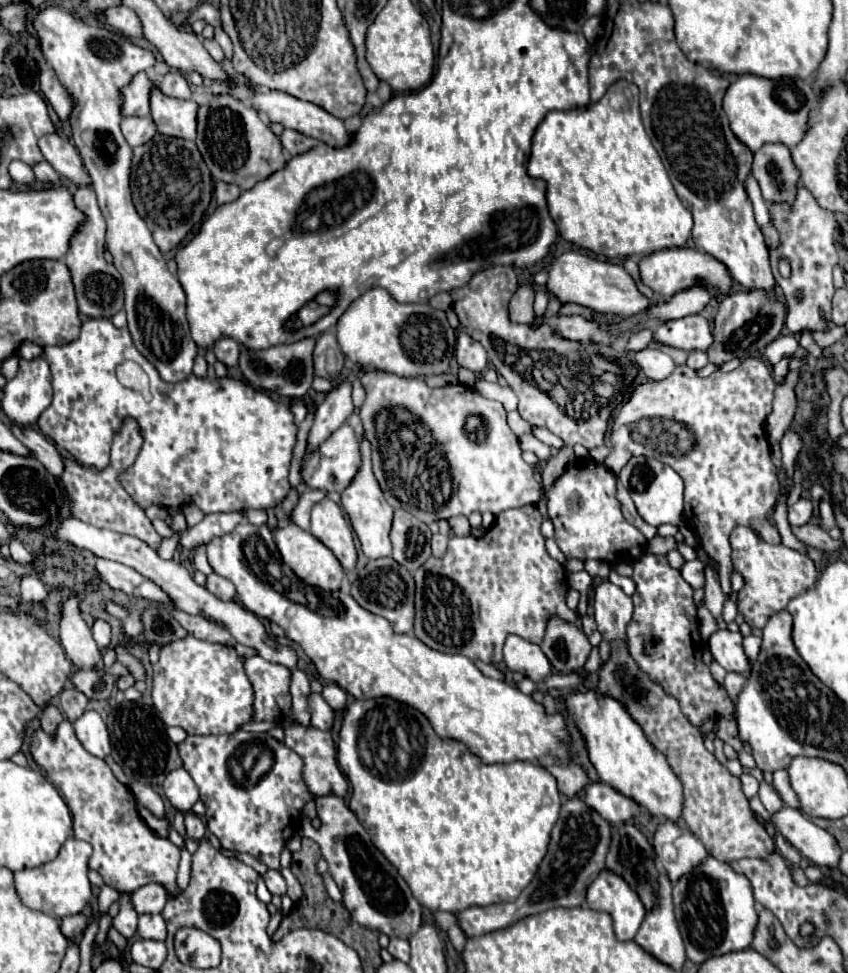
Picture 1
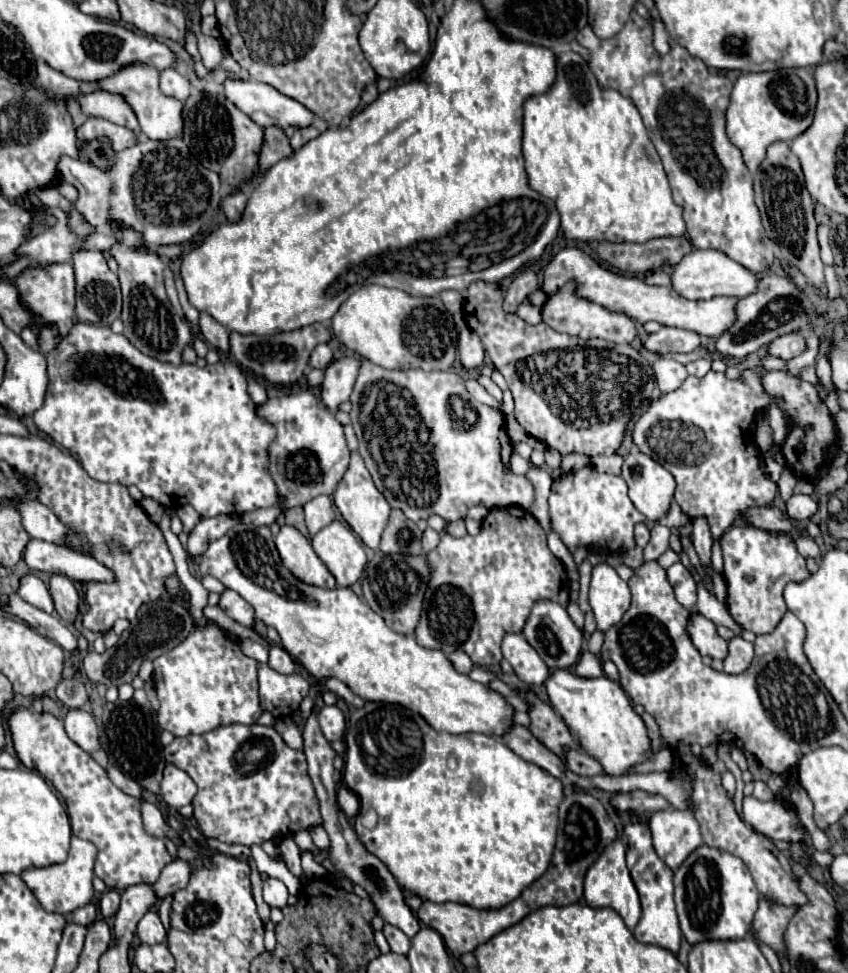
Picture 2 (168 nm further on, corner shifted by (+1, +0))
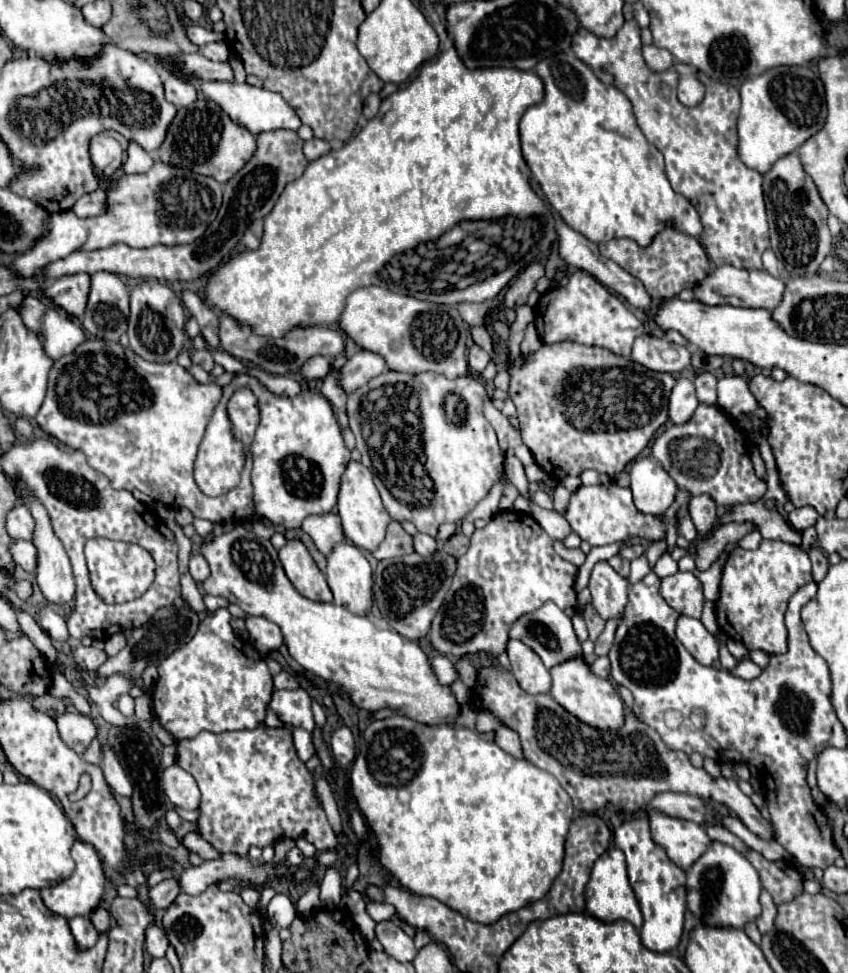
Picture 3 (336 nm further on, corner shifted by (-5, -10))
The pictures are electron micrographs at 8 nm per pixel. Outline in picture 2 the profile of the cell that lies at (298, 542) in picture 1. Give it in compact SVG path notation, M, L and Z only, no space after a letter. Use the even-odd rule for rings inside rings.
M282 525L274 541L282 563L300 581L316 587L326 587L326 589L336 587L336 579L332 577L324 561L316 555L310 541L296 527Z

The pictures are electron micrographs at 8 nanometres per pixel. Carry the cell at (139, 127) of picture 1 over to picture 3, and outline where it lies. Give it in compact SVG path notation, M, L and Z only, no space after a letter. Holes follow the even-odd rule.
M94 135L90 139L90 161L94 165L94 169L98 169L98 173L102 177L112 177L116 173L116 169L122 165L122 147L116 139L106 137L106 135Z

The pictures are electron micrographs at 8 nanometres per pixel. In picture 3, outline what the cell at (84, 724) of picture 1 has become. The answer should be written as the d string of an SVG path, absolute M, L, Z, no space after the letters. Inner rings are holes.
M54 713L54 721L58 725L60 739L78 755L82 755L90 741L96 737L96 727L92 719L82 713Z

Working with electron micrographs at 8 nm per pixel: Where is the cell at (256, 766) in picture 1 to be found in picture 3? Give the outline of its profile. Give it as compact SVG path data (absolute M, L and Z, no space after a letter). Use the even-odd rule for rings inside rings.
M260 723L256 729L240 729L240 731L224 731L224 733L202 731L192 739L176 741L176 747L178 747L176 763L196 779L202 791L198 821L188 823L180 819L178 813L166 813L166 823L178 839L194 831L200 833L220 853L238 853L238 855L248 855L248 849L252 845L266 847L266 845L274 845L282 837L298 839L302 835L318 849L318 853L334 851L338 847L338 839L314 793L312 773L296 755L290 727L282 725L272 729L266 723Z

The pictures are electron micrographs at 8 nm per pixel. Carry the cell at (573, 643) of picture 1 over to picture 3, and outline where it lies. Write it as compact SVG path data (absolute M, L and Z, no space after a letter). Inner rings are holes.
M548 601L544 603L540 609L522 615L520 619L516 619L510 627L510 639L520 639L524 645L528 645L534 653L538 653L538 657L544 661L544 665L550 669L556 663L562 663L564 659L576 657L582 649L578 643L578 637L572 629L572 621L568 615L564 615L564 611L560 611L556 607L556 603Z

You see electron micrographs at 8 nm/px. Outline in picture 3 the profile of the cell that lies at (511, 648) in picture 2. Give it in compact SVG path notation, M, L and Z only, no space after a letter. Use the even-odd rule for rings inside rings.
M510 639L506 645L512 673L518 685L528 693L548 693L552 687L552 677L544 667L542 659L518 639Z

